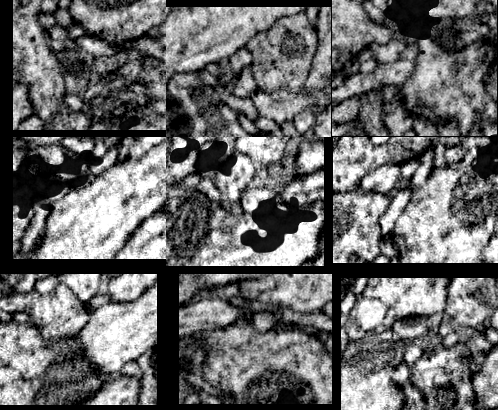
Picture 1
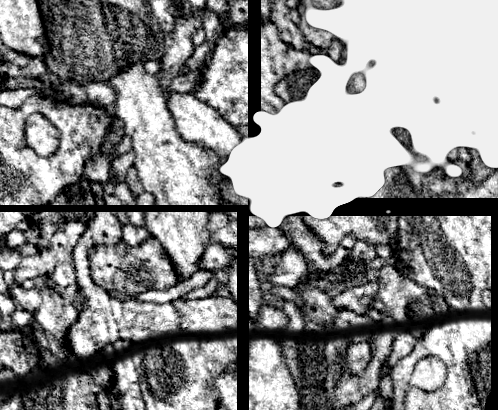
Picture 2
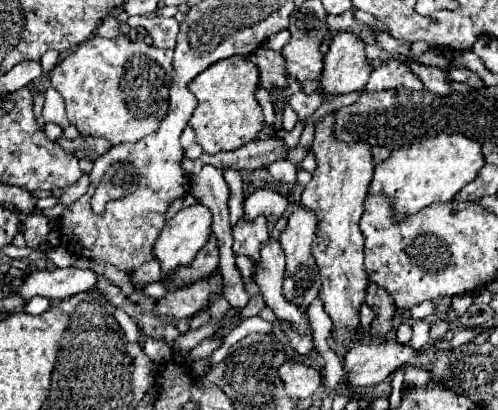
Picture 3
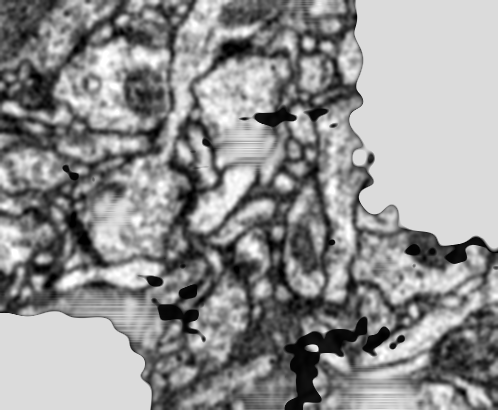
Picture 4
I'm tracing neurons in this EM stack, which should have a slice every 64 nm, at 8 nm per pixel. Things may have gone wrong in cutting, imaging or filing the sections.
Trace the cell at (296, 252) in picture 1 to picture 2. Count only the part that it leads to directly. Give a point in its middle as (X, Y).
(179, 174)

